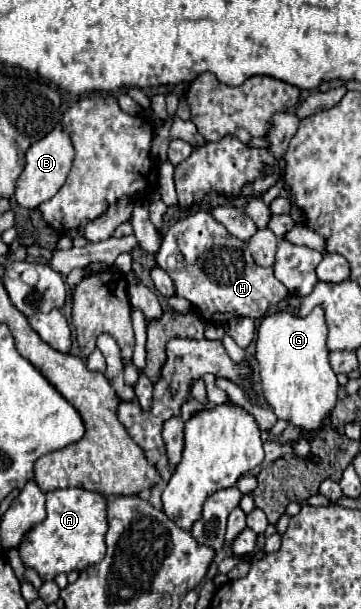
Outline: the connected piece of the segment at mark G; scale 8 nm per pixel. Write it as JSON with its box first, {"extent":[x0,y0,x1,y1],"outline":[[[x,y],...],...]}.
{"extent":[256,307,338,431],"outline":[[[316,307],[304,319],[290,315],[288,311],[266,315],[258,327],[256,359],[260,367],[262,391],[274,415],[302,431],[316,431],[334,409],[338,391],[336,373],[328,363],[322,307]]]}

